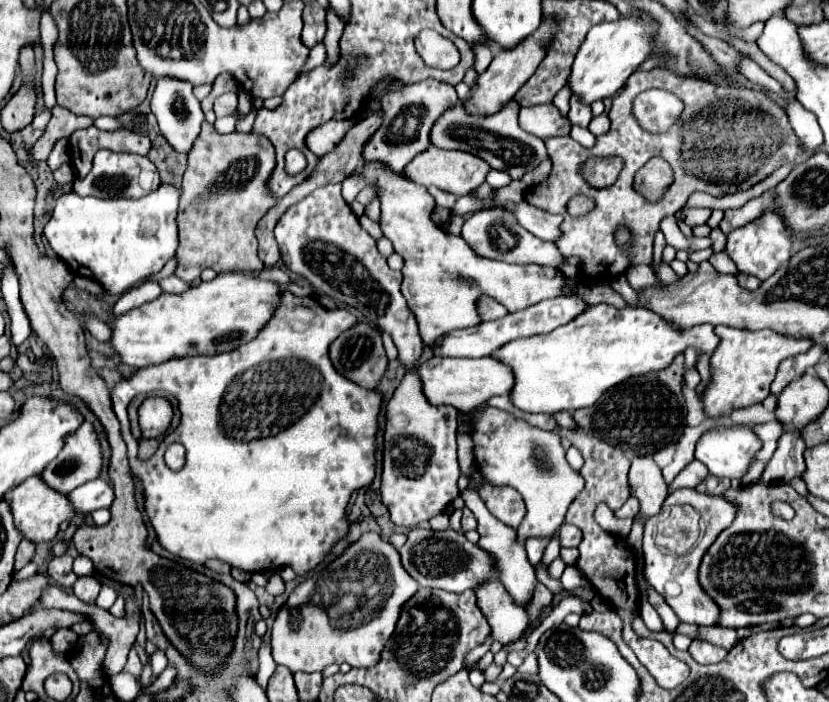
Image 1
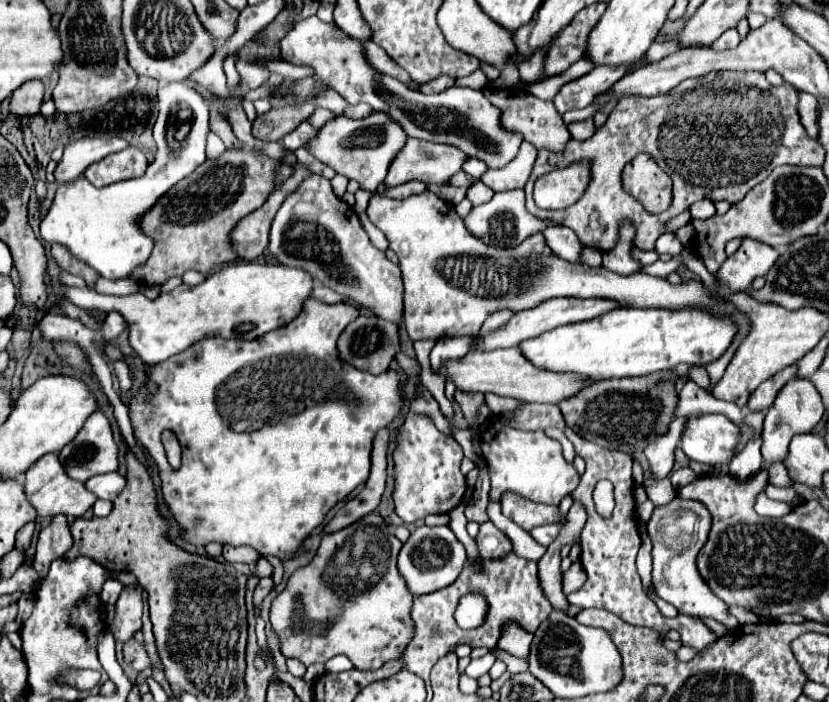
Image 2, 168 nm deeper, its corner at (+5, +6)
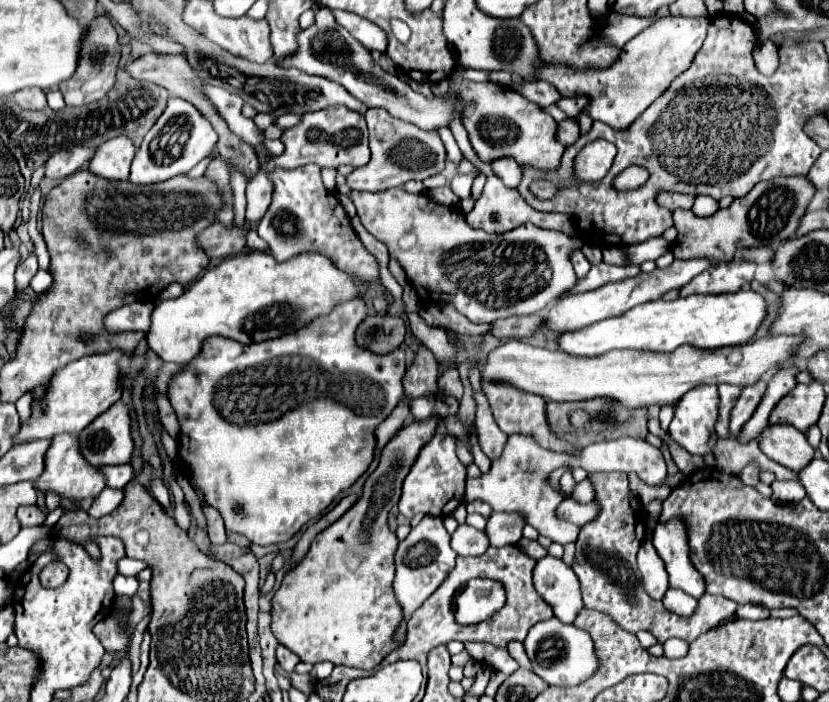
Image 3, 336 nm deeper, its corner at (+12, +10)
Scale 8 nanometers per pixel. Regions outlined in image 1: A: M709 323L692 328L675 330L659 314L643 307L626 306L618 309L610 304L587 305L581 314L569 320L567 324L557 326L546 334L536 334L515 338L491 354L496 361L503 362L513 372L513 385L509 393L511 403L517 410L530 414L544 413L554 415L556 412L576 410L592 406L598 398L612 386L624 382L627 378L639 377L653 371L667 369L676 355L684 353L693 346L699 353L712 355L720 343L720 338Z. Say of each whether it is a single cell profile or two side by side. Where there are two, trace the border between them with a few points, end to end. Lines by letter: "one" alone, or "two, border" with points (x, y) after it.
A: one

